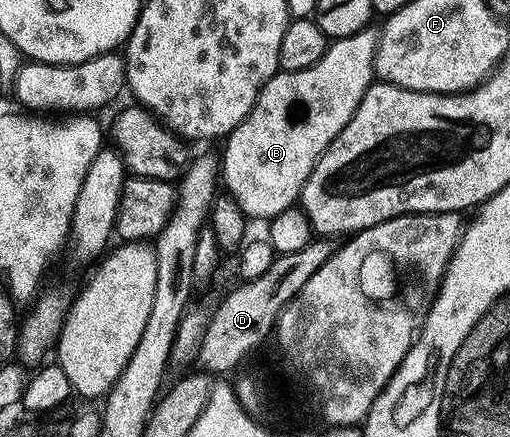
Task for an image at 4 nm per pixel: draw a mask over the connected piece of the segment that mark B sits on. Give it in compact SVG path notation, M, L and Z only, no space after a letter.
M368 28L357 32L348 38L334 39L328 45L324 54L313 63L311 67L299 71L280 71L270 78L263 86L258 99L255 101L254 107L247 116L247 120L243 121L241 125L236 126L233 133L229 134L224 141L225 150L223 158L221 157L221 182L227 185L226 193L235 199L235 203L241 207L243 213L247 215L248 219L255 220L255 218L265 218L265 220L272 220L277 217L279 213L285 212L286 209L294 207L300 201L303 186L307 182L309 175L312 174L313 168L319 163L319 157L323 155L327 145L334 138L339 135L341 128L345 128L345 124L353 116L353 112L359 107L359 102L365 96L368 86L373 81L373 71L375 69L375 49L379 43L378 33L374 29Z

